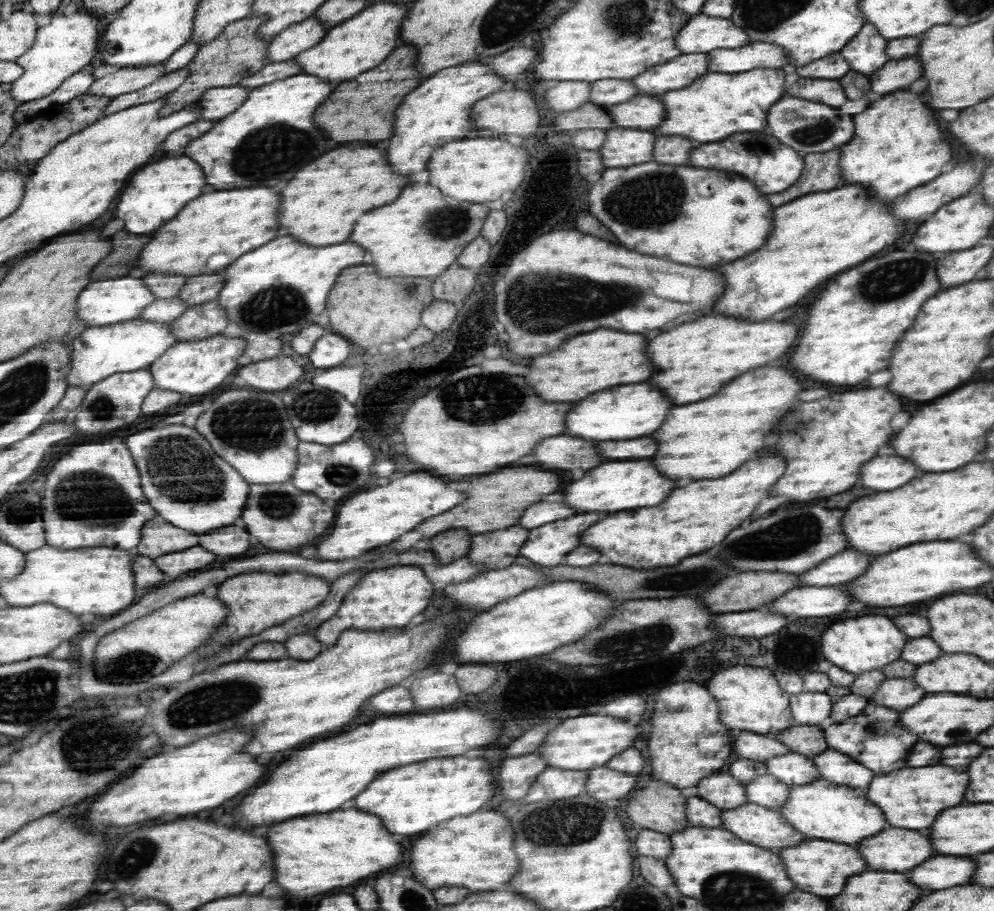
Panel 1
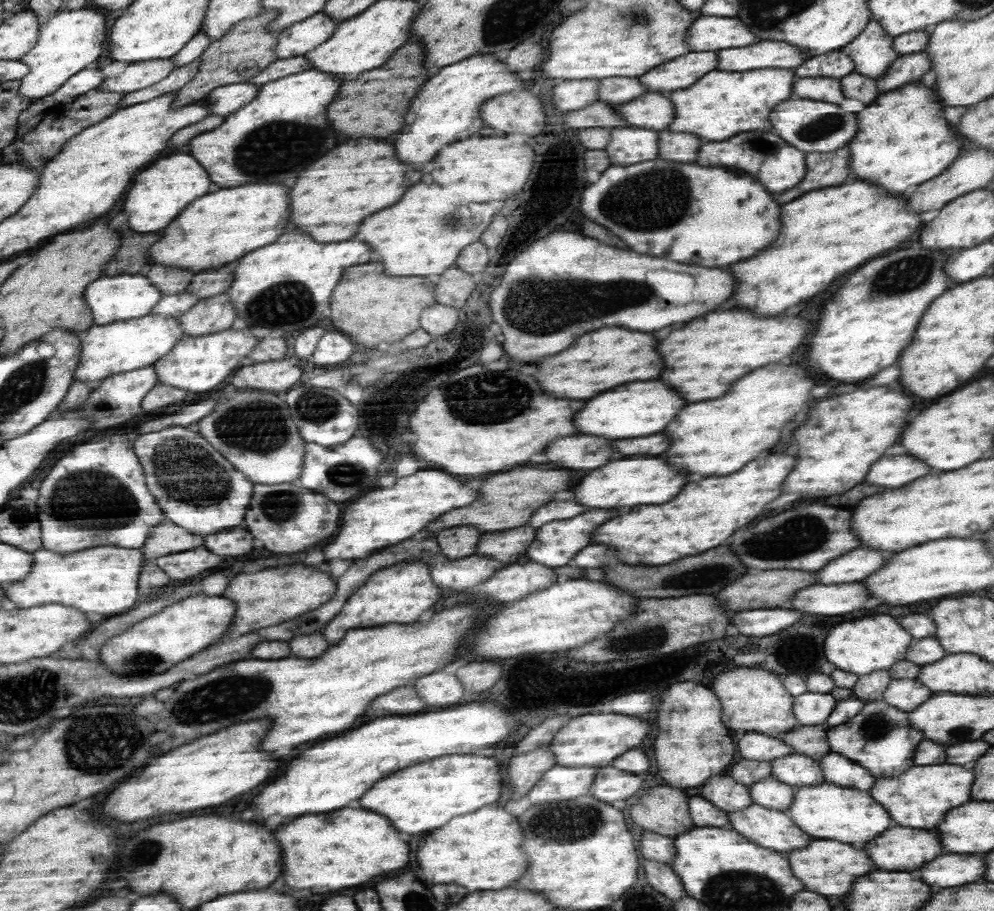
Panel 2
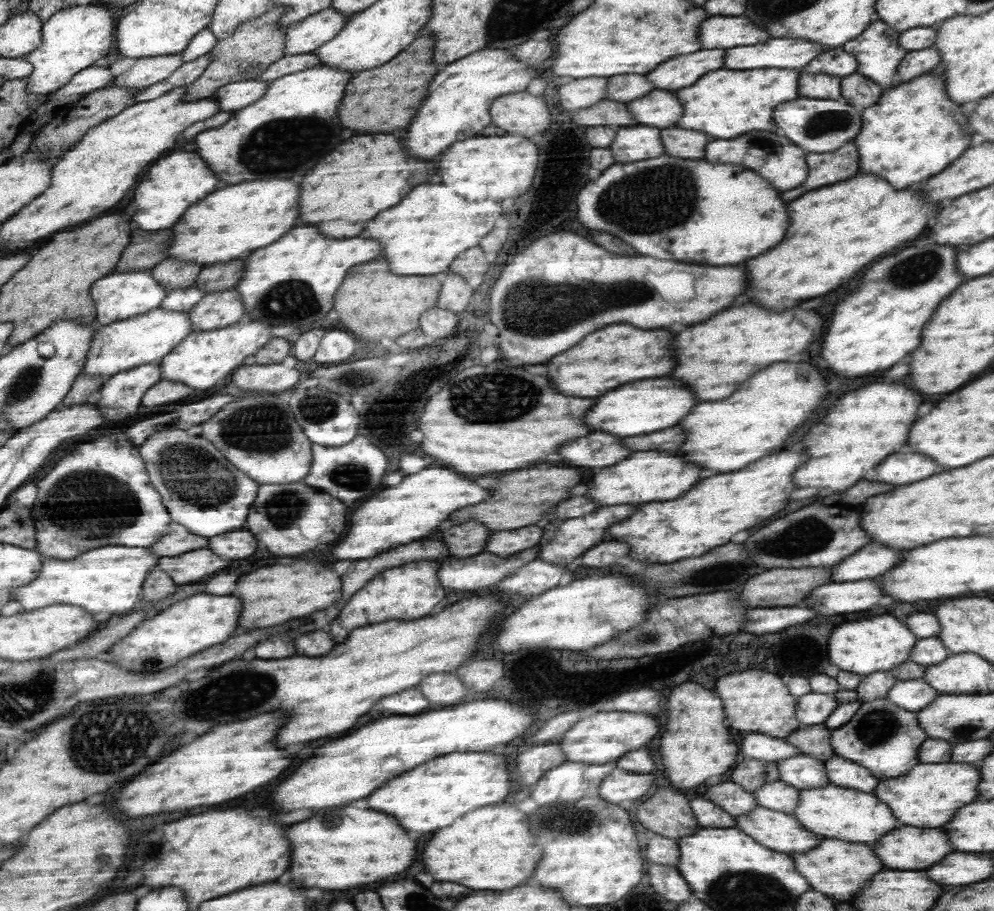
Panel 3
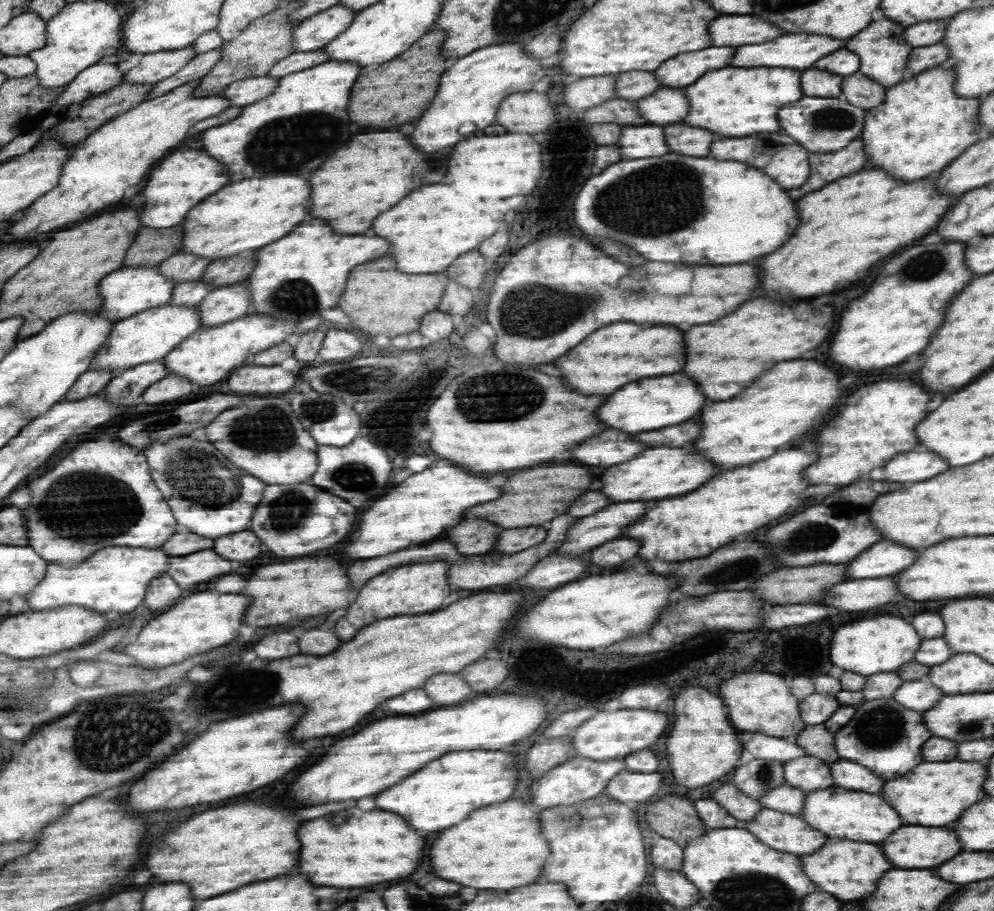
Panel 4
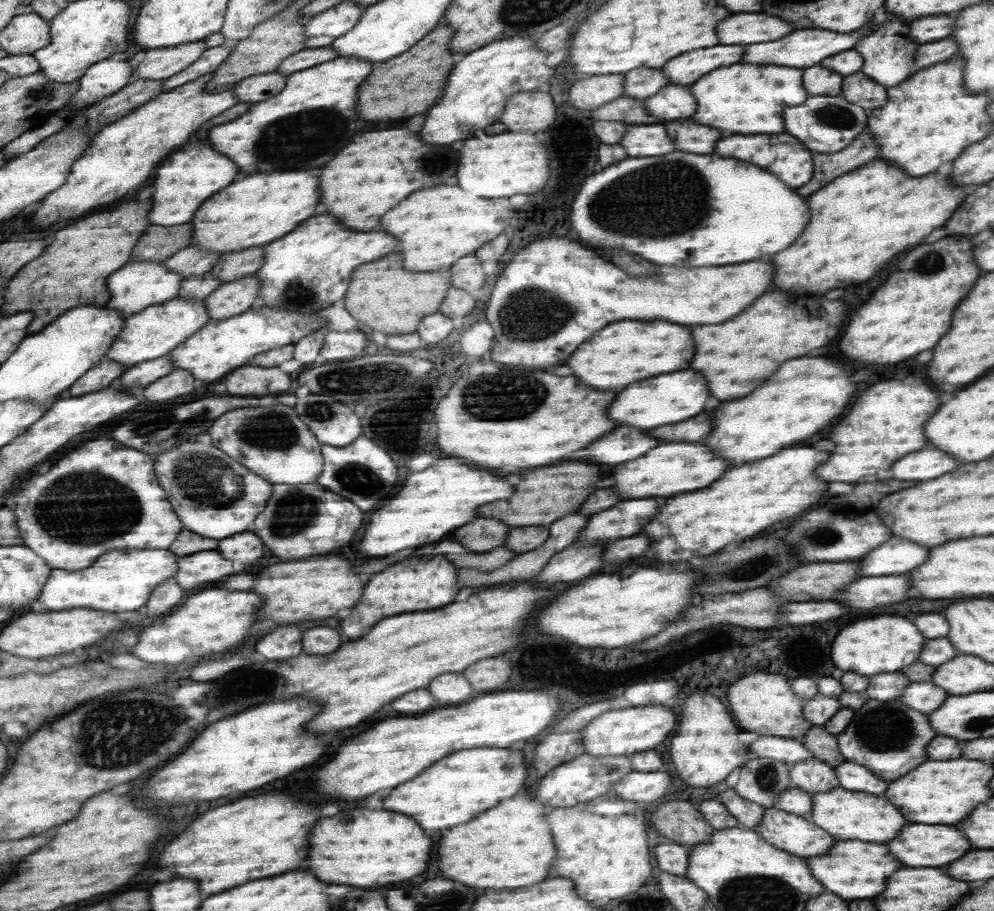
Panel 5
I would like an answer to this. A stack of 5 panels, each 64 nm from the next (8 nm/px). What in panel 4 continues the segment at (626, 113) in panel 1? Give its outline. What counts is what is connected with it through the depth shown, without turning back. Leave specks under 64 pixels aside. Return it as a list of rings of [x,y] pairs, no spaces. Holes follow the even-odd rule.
[[[660,88],[654,96],[638,100],[640,114],[658,126],[680,122],[688,116],[690,102],[684,94],[684,88]]]

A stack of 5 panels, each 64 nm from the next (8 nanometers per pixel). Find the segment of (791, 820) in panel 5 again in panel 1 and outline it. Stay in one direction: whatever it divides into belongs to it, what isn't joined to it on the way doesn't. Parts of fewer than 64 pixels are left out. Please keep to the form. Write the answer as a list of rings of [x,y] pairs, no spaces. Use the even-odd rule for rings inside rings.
[[[747,802],[743,806],[724,810],[723,826],[736,833],[750,844],[777,852],[782,848],[798,846],[806,841],[797,828],[794,828],[786,816],[774,809]]]

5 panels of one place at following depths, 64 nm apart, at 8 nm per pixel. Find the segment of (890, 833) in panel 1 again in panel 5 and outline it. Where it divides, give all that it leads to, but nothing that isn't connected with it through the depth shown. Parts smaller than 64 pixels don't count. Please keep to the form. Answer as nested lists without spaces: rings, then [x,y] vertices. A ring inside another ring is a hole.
[[[908,824],[906,832],[902,832],[902,836],[898,836],[898,840],[890,842],[890,848],[894,848],[894,852],[898,852],[898,860],[902,860],[902,864],[906,866],[944,866],[950,864],[958,858],[962,858],[968,850],[972,850],[970,840],[964,836],[962,830],[958,830],[956,826],[946,826],[946,824]]]

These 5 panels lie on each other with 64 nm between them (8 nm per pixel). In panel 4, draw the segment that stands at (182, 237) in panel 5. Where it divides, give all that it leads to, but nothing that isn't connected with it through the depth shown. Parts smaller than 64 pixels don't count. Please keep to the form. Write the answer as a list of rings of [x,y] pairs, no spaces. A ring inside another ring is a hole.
[[[182,226],[178,228],[142,228],[142,236],[138,236],[138,244],[130,248],[130,260],[126,266],[156,267],[172,256],[183,245]]]

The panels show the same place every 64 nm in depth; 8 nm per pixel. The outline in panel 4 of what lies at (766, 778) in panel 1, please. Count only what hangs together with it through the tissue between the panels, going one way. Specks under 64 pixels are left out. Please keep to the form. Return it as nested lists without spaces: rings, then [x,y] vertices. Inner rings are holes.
[[[788,783],[781,784],[766,792],[759,801],[764,808],[801,816],[804,810],[806,791],[794,788]]]

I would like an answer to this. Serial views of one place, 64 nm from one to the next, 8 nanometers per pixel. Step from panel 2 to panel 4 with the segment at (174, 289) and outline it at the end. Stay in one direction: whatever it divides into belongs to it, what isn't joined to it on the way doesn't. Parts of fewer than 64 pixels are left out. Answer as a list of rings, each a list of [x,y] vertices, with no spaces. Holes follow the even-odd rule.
[[[177,251],[158,265],[163,275],[179,282],[200,281],[205,274],[211,260],[208,257],[198,256],[196,253]]]

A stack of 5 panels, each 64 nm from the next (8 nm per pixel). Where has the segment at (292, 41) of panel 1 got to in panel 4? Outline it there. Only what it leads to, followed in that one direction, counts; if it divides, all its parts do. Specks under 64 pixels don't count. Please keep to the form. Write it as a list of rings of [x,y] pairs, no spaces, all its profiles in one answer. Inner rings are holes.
[[[346,5],[328,8],[295,25],[295,51],[314,52],[326,47],[353,24],[354,12]]]

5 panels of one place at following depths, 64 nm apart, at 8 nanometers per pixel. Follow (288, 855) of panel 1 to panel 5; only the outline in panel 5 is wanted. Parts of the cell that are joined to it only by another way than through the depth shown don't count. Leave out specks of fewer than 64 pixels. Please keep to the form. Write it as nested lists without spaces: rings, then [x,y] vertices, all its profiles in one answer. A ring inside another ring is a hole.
[[[356,808],[344,816],[344,810],[330,816],[314,828],[314,864],[308,870],[318,872],[330,884],[352,884],[358,888],[386,886],[424,874],[432,858],[434,842],[416,820],[388,810]]]

